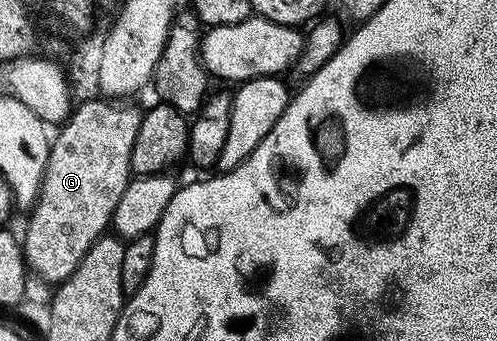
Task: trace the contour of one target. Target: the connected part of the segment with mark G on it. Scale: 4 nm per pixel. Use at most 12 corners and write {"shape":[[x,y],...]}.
{"shape":[[77,102],[22,234],[59,285],[109,230],[141,108]]}

